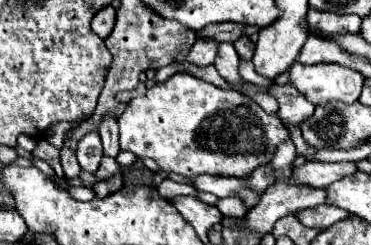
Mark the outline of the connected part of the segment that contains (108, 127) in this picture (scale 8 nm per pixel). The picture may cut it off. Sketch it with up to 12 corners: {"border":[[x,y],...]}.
{"border":[[114,116],[104,118],[100,124],[104,156],[116,158],[118,124]]}

